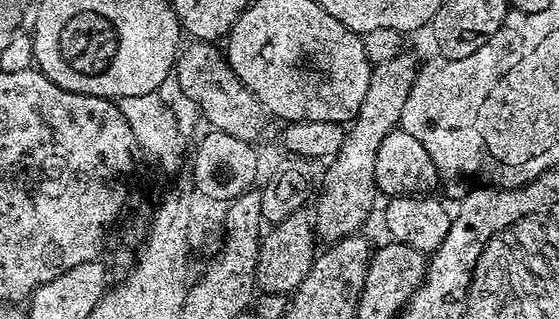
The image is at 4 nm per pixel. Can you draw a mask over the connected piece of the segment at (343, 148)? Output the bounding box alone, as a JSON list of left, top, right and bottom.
[311,51,419,243]

